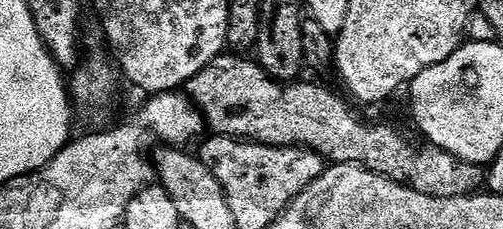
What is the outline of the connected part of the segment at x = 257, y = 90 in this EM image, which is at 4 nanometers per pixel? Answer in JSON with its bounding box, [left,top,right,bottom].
[187,53,487,197]

